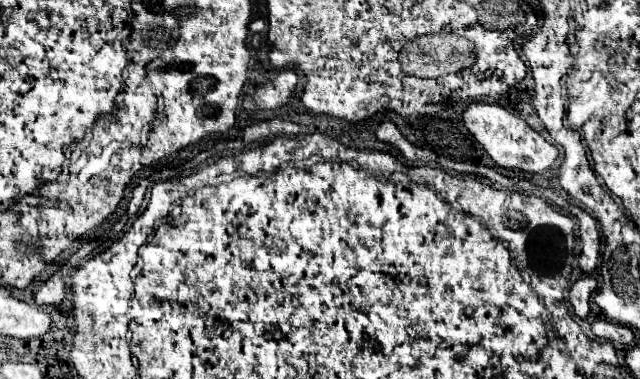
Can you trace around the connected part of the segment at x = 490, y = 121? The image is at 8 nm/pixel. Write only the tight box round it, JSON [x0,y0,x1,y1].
[463,104,559,172]

